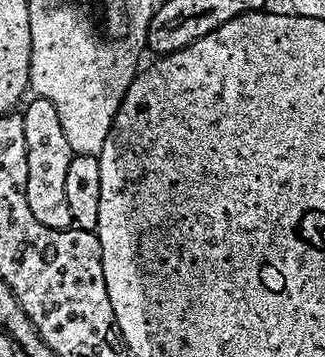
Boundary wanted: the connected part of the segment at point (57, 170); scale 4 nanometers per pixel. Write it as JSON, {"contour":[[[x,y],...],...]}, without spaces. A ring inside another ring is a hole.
{"contour":[[[33,97],[28,107],[23,107],[24,127],[26,128],[26,204],[30,204],[30,212],[34,212],[34,220],[38,224],[46,224],[46,228],[67,230],[73,225],[69,205],[66,202],[65,181],[66,170],[73,157],[70,144],[66,140],[66,132],[62,132],[62,120],[58,120],[58,108],[50,104],[50,100]]]}

